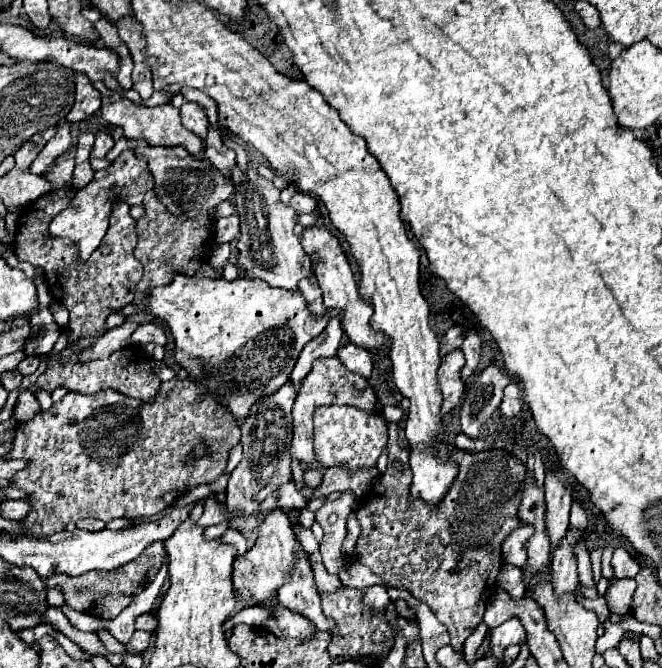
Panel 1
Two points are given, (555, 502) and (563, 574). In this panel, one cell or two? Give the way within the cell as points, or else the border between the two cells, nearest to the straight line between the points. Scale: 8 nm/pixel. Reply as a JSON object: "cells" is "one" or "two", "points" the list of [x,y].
{"cells":"two","points":[[551,556],[553,556],[556,547],[562,542],[562,539],[565,537],[565,534],[569,530]]}

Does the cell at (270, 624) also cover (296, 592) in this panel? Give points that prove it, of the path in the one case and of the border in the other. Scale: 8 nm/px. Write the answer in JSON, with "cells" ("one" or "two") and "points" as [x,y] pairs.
{"cells":"two","points":[[275,603],[286,609],[291,609],[293,612],[300,613],[300,615],[304,615],[304,617],[307,617],[314,623],[317,630]]}

